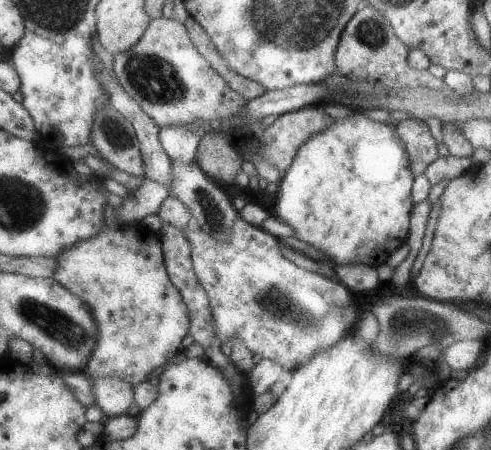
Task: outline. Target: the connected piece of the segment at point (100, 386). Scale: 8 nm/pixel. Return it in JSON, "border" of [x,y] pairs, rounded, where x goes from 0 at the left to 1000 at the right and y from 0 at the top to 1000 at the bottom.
{"border":[[[224,836],[177,838],[193,900],[208,913],[212,931],[259,922],[257,911],[273,896],[269,856]]]}

